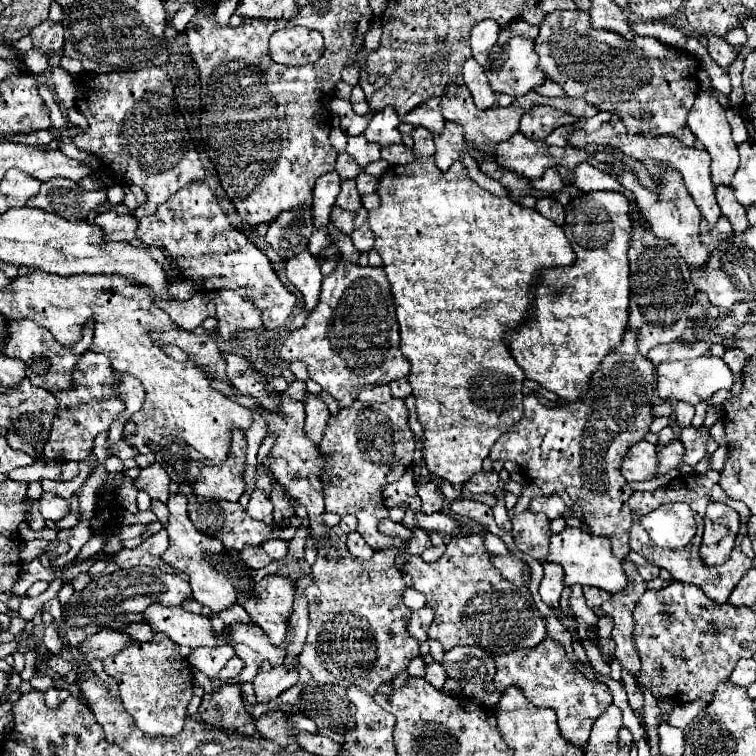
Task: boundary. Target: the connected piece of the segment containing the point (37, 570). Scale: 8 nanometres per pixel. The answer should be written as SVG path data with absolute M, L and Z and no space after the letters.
M37 557L37 559L33 559L31 563L27 563L27 565L21 567L20 578L13 585L10 592L17 596L23 596L35 581L38 581L39 579L53 581L53 577L55 577L53 569L43 567L43 565L41 565L41 557Z

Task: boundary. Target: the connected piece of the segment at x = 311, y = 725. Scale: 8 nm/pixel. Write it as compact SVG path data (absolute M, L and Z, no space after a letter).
M292 714L292 719L295 721L296 728L300 731L316 733L317 726L313 720L309 719L309 717L305 717L305 715Z

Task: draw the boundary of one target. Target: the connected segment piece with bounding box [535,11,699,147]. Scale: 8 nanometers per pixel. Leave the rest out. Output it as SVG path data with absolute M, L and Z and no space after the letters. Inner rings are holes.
M551 11L539 23L539 35L535 39L535 53L539 55L537 67L547 79L557 83L567 97L581 97L587 103L599 107L601 111L619 113L619 119L627 125L631 133L639 135L673 135L683 141L683 145L693 147L695 135L687 125L687 113L699 91L697 87L697 67L699 61L687 51L657 43L651 37L635 37L635 41L623 41L619 33L605 29L593 29L589 25L589 13L579 11ZM643 111L651 111L649 119L643 119Z

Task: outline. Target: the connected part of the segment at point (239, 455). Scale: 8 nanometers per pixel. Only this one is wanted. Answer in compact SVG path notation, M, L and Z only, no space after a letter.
M233 435L231 457L221 467L205 467L203 479L195 485L195 495L207 499L237 501L245 491L243 471L245 471L245 435Z

